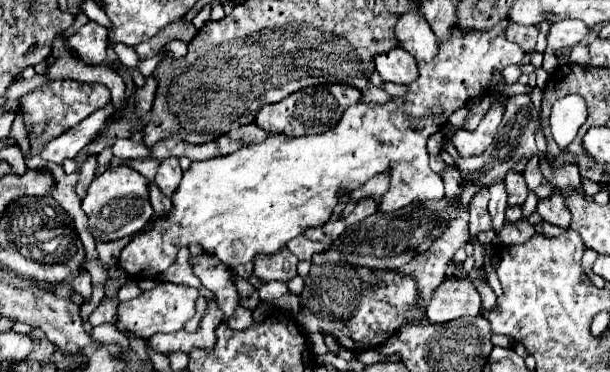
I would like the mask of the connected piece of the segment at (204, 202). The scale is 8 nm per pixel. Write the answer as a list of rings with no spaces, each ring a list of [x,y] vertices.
[[[455,22],[453,28],[451,28],[451,36],[449,36],[449,40],[439,42],[439,54],[435,56],[435,60],[433,60],[433,62],[423,62],[423,60],[417,62],[419,78],[413,82],[415,88],[407,88],[407,94],[405,94],[405,96],[391,98],[391,100],[385,102],[385,104],[355,104],[353,108],[347,108],[347,110],[343,112],[341,120],[337,122],[337,126],[331,128],[329,132],[321,132],[321,134],[313,134],[313,136],[303,136],[303,138],[301,138],[301,136],[299,136],[299,138],[297,138],[297,136],[289,138],[289,136],[277,136],[277,134],[271,134],[271,136],[267,136],[263,142],[259,142],[259,144],[249,144],[249,146],[245,146],[245,148],[239,148],[237,152],[227,154],[227,156],[209,158],[209,160],[203,160],[203,162],[193,162],[191,168],[189,168],[187,172],[183,172],[183,180],[181,180],[179,188],[177,188],[177,192],[173,194],[173,204],[175,204],[173,210],[171,210],[165,218],[155,218],[155,220],[153,220],[153,230],[139,234],[137,238],[133,238],[133,240],[123,248],[119,257],[119,267],[127,272],[129,276],[157,276],[157,274],[163,274],[163,272],[175,262],[175,256],[177,256],[177,248],[179,248],[179,246],[189,246],[189,244],[193,244],[193,242],[199,242],[199,244],[203,246],[203,250],[211,252],[213,256],[209,256],[209,254],[197,254],[197,256],[189,256],[189,262],[191,262],[191,266],[193,266],[195,276],[201,280],[201,284],[203,284],[207,290],[211,290],[211,292],[217,296],[217,302],[219,302],[221,310],[225,312],[225,318],[229,318],[229,316],[233,314],[233,310],[239,306],[239,296],[237,296],[237,290],[235,290],[235,286],[233,286],[233,282],[231,282],[231,272],[229,272],[229,268],[233,268],[233,266],[237,266],[237,264],[253,262],[253,258],[255,258],[257,254],[273,254],[273,252],[277,252],[283,244],[287,244],[287,242],[293,240],[295,236],[303,234],[307,228],[317,228],[317,226],[323,226],[325,222],[329,222],[329,218],[331,218],[331,214],[333,214],[333,208],[337,206],[337,202],[339,202],[339,198],[341,198],[341,196],[339,196],[341,190],[345,190],[345,192],[353,192],[353,190],[357,190],[359,186],[363,186],[371,176],[389,170],[389,176],[391,176],[391,188],[389,188],[389,192],[387,192],[385,196],[393,196],[393,200],[387,202],[387,198],[385,198],[383,212],[395,212],[395,210],[399,210],[399,208],[411,204],[413,200],[421,200],[421,194],[423,194],[423,196],[425,196],[425,194],[427,194],[427,196],[431,194],[433,198],[429,198],[429,200],[439,200],[439,198],[443,198],[445,192],[443,192],[443,180],[441,180],[441,176],[437,176],[437,174],[427,174],[427,172],[429,172],[427,140],[429,140],[431,134],[439,132],[439,130],[445,126],[447,118],[449,118],[455,110],[459,110],[459,108],[471,104],[471,100],[473,100],[475,96],[487,94],[487,92],[491,90],[491,80],[493,80],[493,76],[495,76],[497,72],[501,72],[503,68],[507,68],[507,66],[511,66],[511,64],[521,64],[525,52],[523,52],[517,44],[505,40],[505,36],[503,36],[503,30],[505,30],[505,28],[507,28],[507,24],[503,22],[503,24],[495,24],[493,28],[487,28],[487,30],[463,30],[463,28],[459,26],[459,22]]]

